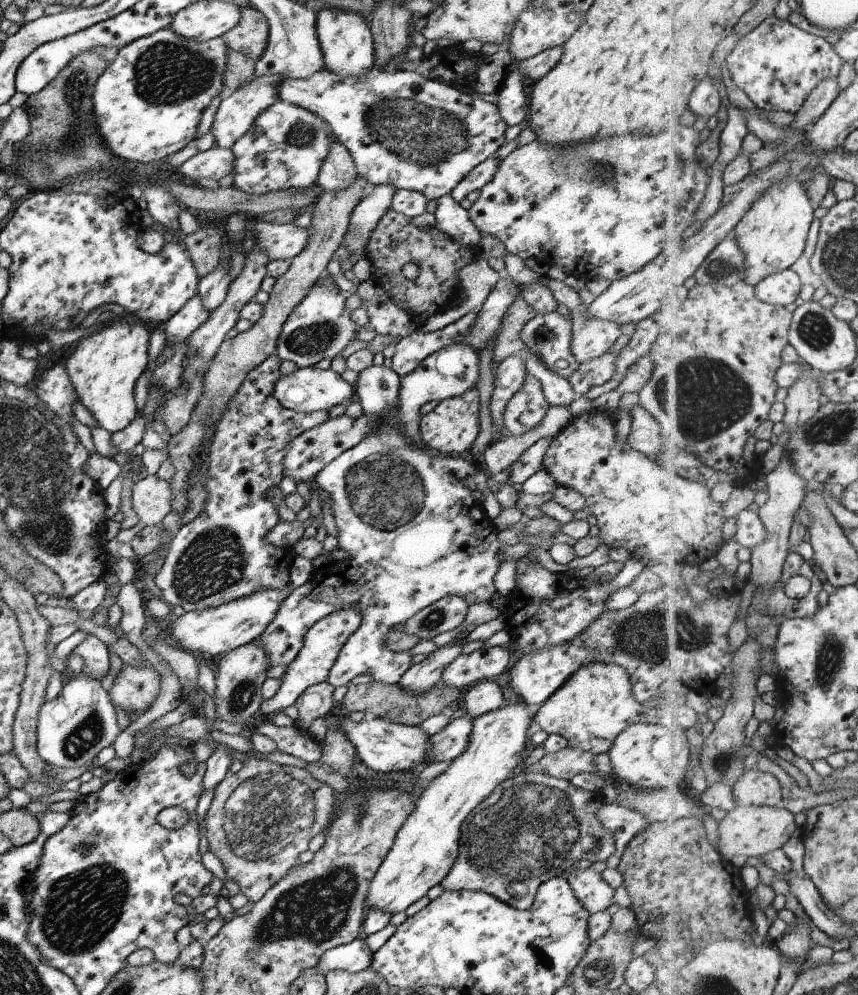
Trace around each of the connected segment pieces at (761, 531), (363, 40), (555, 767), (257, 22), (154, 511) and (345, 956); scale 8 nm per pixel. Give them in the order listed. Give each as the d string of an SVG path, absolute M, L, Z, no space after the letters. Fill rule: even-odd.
M746 509L738 515L730 527L733 531L733 540L750 550L765 544L765 540L769 538L769 532L767 532L758 511L753 512Z
M323 8L315 13L315 33L323 54L323 68L339 76L367 74L374 66L374 49L373 36L365 18L341 8Z
M572 747L563 748L553 754L545 754L536 764L535 769L542 774L569 781L581 773L596 773L593 764L595 755Z
M251 5L241 8L239 22L221 35L221 40L225 42L227 48L253 61L261 58L267 38L268 24L265 16Z
M145 475L131 487L131 506L145 527L160 524L170 512L172 493L170 483L156 475Z
M354 939L348 944L331 948L321 954L314 968L323 976L329 970L357 973L371 966L371 956L372 953L364 940Z

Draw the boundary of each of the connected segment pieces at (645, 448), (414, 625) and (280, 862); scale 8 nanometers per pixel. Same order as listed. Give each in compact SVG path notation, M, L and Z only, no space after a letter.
M639 405L628 410L628 414L631 419L631 430L625 440L626 444L654 461L659 451L663 449L659 446L661 438L657 422Z
M443 596L411 616L403 624L402 632L413 634L423 641L430 641L437 634L457 628L463 622L467 610L467 602L461 596Z
M217 732L211 734L215 743L247 755L241 761L241 768L235 774L226 776L215 786L213 799L205 814L206 840L208 850L219 860L225 879L237 884L238 893L247 898L248 905L259 901L267 890L279 882L291 868L298 864L298 856L308 848L308 843L316 834L323 832L337 812L340 799L329 784L315 780L304 768L280 766L275 762L258 759L252 755L253 746L246 733L235 735Z

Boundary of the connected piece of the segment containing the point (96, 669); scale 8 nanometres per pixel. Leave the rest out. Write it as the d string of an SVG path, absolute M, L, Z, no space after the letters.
M87 634L87 636L69 653L68 656L63 658L64 665L70 655L75 654L83 660L83 668L81 672L85 676L97 678L100 680L107 674L109 670L108 650L106 645L98 640L95 636Z

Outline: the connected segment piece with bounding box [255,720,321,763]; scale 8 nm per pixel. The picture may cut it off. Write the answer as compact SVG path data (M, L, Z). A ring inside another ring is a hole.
M261 722L255 726L255 732L267 736L275 745L278 752L293 756L305 763L319 760L321 747L307 731L297 730L292 726L277 728L272 722Z

